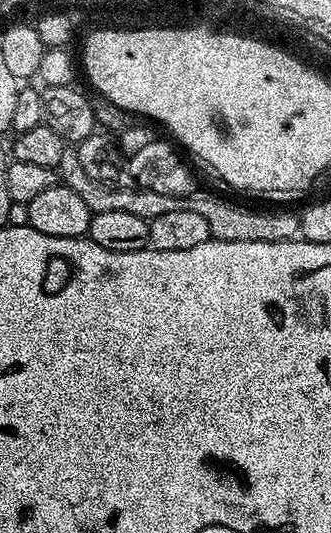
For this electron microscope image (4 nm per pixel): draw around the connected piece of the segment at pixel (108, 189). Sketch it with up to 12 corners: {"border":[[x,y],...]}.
{"border":[[79,151],[57,167],[92,212],[205,216],[217,242],[291,242],[299,214],[254,210],[211,194],[178,198],[102,186]]}

